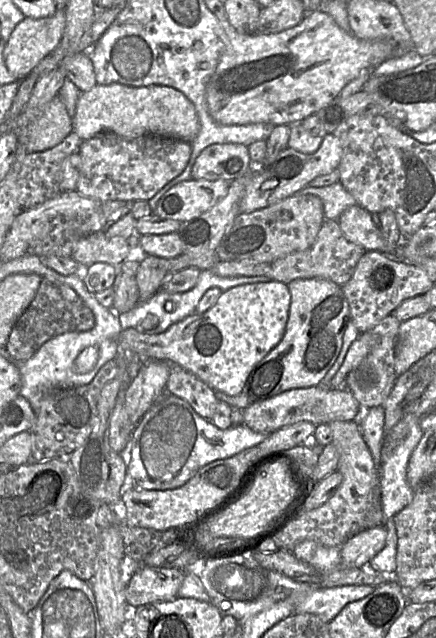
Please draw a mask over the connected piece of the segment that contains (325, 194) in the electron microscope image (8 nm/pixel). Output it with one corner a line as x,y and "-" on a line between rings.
341,182
326,187
308,186
299,193
319,197
323,202
323,214
326,220
337,220
348,207
357,204

